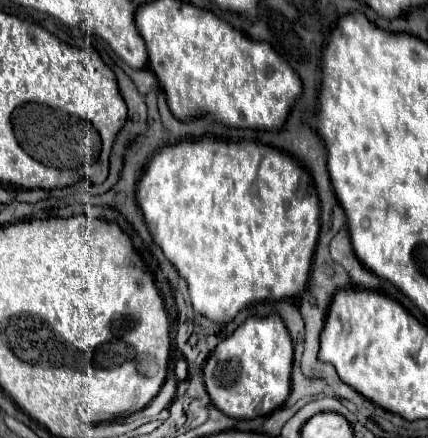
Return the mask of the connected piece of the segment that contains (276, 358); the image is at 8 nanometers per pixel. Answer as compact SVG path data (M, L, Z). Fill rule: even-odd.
M277 314L259 318L259 316L249 316L229 338L221 340L213 354L209 356L205 368L203 368L203 378L207 392L211 396L211 402L223 410L223 414L231 418L257 418L257 416L267 416L275 408L279 408L285 398L289 396L291 390L291 364L293 364L293 346L289 332L283 324L283 320Z

